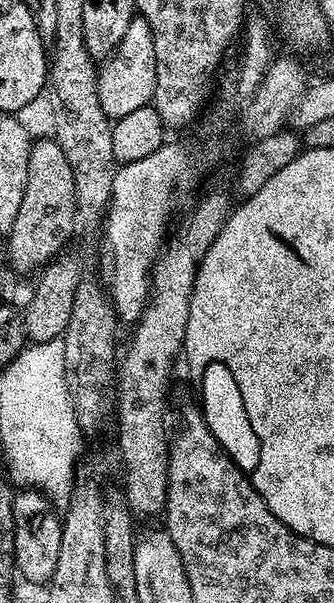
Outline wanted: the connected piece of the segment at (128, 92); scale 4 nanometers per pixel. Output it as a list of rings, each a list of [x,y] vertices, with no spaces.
[[[134,17],[113,57],[104,59],[97,75],[97,91],[99,104],[111,120],[128,116],[130,112],[135,112],[135,108],[152,103],[155,92],[155,44],[145,18]]]

